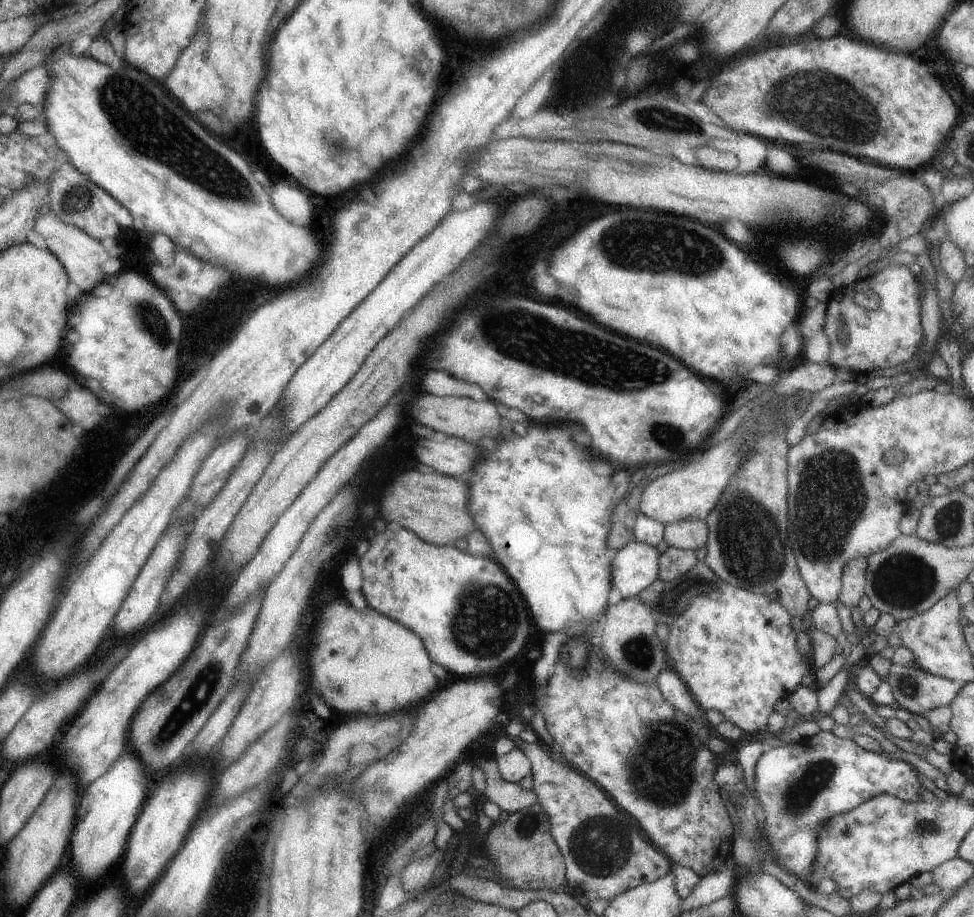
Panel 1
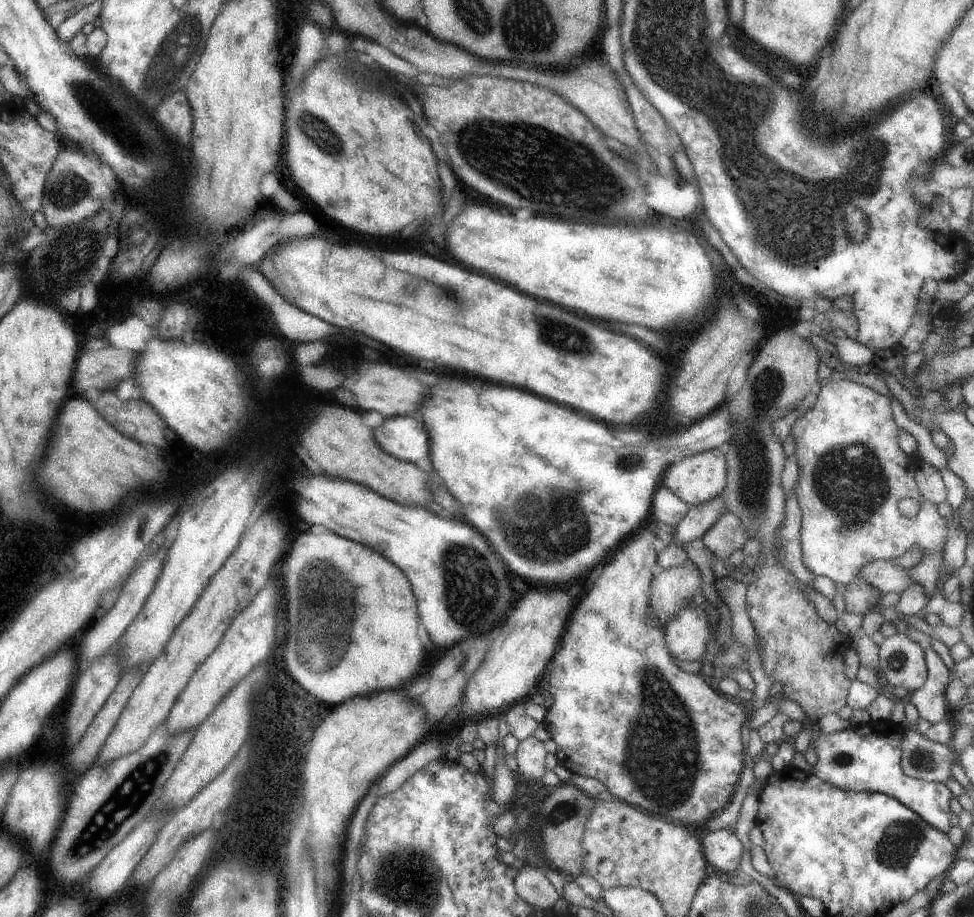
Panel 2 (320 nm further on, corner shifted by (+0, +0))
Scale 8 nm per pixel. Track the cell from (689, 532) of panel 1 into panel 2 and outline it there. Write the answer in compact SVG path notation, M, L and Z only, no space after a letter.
M722 513L713 526L702 534L701 542L717 558L726 562L733 550L739 550L747 542L748 534L741 519L733 513Z

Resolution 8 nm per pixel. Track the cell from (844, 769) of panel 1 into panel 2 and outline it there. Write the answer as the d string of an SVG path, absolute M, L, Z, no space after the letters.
M868 721L858 727L848 726L832 733L816 731L811 742L817 756L817 762L812 766L813 774L841 790L881 793L893 797L927 825L947 834L951 828L949 800L952 794L943 783L914 779L903 774L900 767L900 738L903 729L888 721Z

